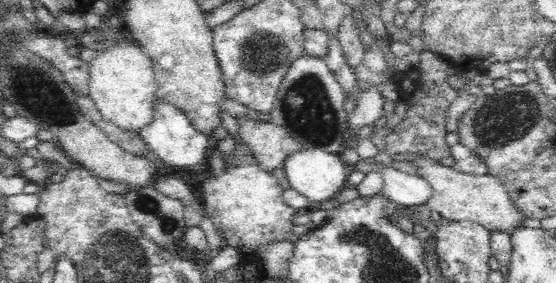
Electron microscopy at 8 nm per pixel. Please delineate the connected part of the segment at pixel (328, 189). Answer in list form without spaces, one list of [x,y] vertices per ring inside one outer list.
[[[301,149],[295,153],[289,154],[285,161],[282,162],[288,179],[288,187],[297,190],[302,196],[307,197],[311,203],[319,205],[323,201],[333,199],[340,191],[345,188],[349,171],[347,166],[340,157],[340,154],[329,153],[328,150]]]

